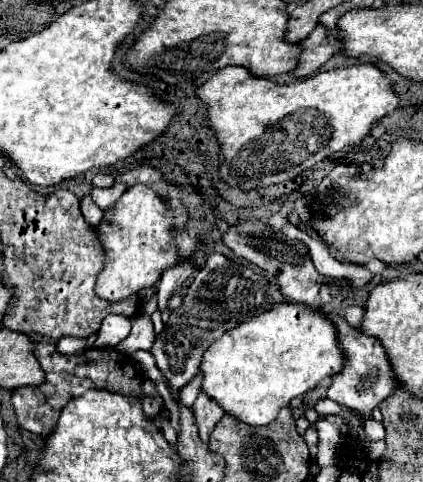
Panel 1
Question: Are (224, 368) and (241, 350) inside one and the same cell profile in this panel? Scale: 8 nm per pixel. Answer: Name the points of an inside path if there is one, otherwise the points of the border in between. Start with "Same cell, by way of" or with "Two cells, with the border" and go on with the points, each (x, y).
Same cell, by way of (225, 369)

